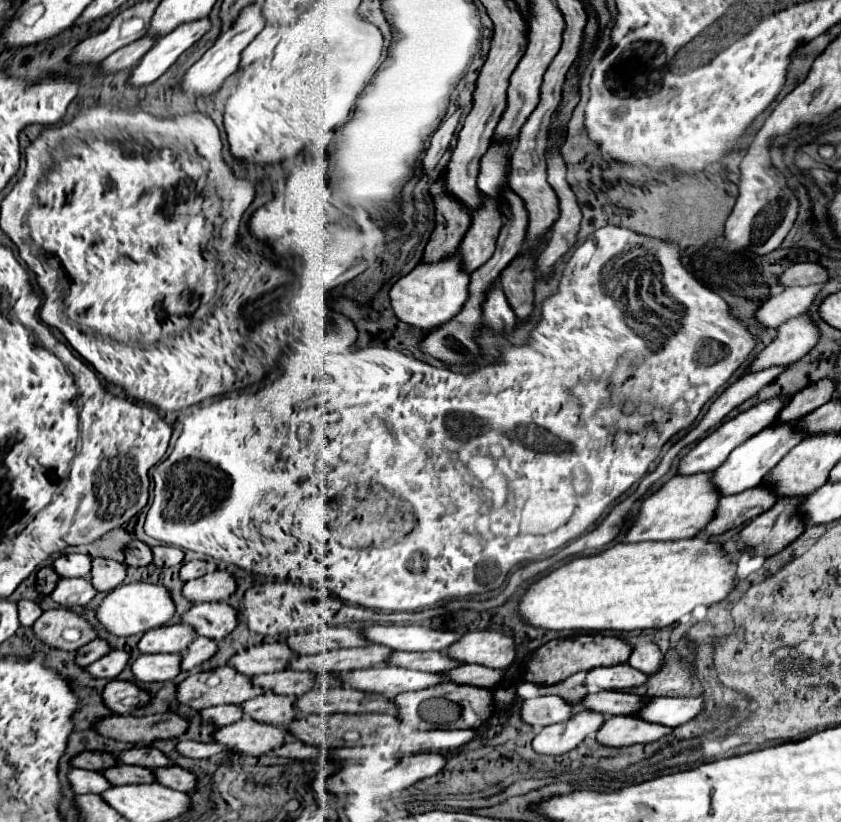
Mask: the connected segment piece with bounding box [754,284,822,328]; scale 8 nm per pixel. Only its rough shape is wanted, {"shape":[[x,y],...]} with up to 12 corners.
{"shape":[[822,284],[786,288],[754,312],[756,326],[778,328],[804,314]]}

